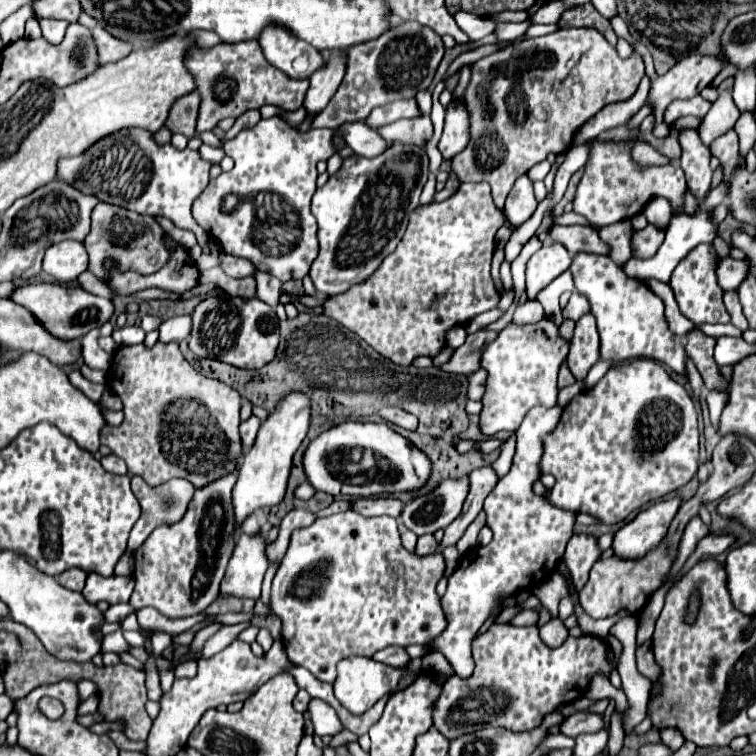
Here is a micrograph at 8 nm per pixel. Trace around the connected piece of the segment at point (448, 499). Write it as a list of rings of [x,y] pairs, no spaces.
[[[446,478],[432,492],[412,498],[402,510],[402,522],[416,534],[434,534],[460,514],[470,490],[470,478]]]

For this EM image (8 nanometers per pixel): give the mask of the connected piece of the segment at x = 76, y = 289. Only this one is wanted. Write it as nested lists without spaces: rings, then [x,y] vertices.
[[[24,284],[16,286],[8,296],[12,302],[24,306],[32,312],[32,316],[46,326],[46,330],[58,340],[76,340],[88,334],[92,328],[100,328],[106,320],[110,320],[114,306],[108,298],[94,296],[80,286],[62,286],[62,284]]]

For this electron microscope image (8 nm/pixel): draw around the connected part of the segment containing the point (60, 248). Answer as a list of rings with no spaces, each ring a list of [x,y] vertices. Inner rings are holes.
[[[62,240],[52,244],[42,262],[42,270],[54,276],[58,282],[74,282],[82,272],[86,272],[88,254],[82,242]]]

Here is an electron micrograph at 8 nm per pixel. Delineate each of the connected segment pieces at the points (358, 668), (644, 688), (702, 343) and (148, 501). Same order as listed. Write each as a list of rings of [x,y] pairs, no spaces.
[[[350,656],[350,658],[344,658],[342,662],[338,662],[336,670],[338,670],[338,678],[334,682],[334,694],[336,694],[336,698],[352,714],[362,714],[370,706],[374,706],[378,702],[378,698],[382,698],[390,690],[394,690],[394,686],[398,684],[398,678],[404,678],[406,674],[410,674],[414,670],[422,670],[422,660],[420,658],[418,660],[412,660],[404,670],[396,670],[396,668],[386,666],[386,664],[380,664],[380,662],[372,660],[372,658]]]
[[[624,646],[618,662],[618,674],[622,678],[622,690],[628,696],[630,710],[625,714],[623,729],[625,735],[640,724],[646,718],[646,708],[648,708],[648,696],[652,690],[652,682],[642,676],[636,668],[636,658],[634,658],[636,646]]]
[[[692,330],[686,336],[686,354],[694,360],[706,388],[728,388],[728,380],[714,362],[714,344],[714,338],[704,336],[700,330]]]
[[[134,476],[132,492],[140,502],[142,514],[130,532],[128,550],[142,546],[146,536],[150,536],[156,526],[178,522],[178,518],[182,518],[182,514],[186,512],[190,498],[194,496],[194,490],[196,488],[182,478],[174,478],[162,486],[152,488],[142,478]]]

